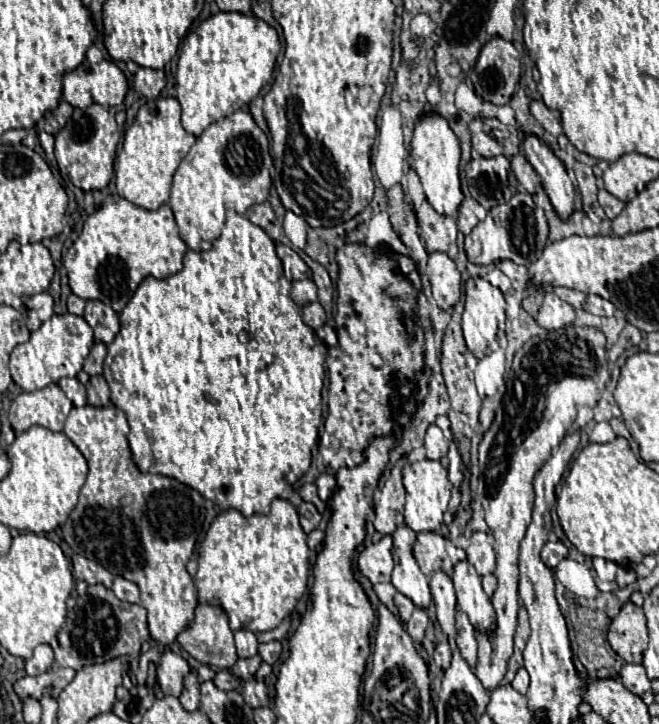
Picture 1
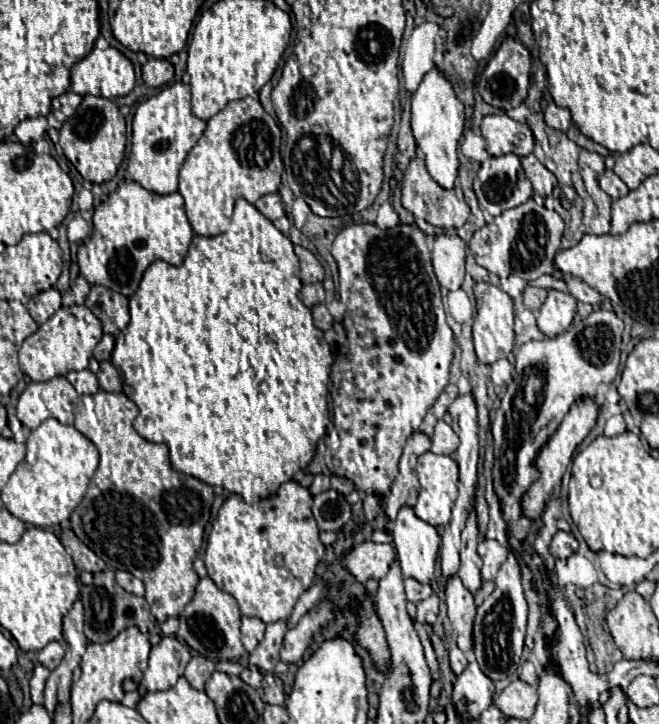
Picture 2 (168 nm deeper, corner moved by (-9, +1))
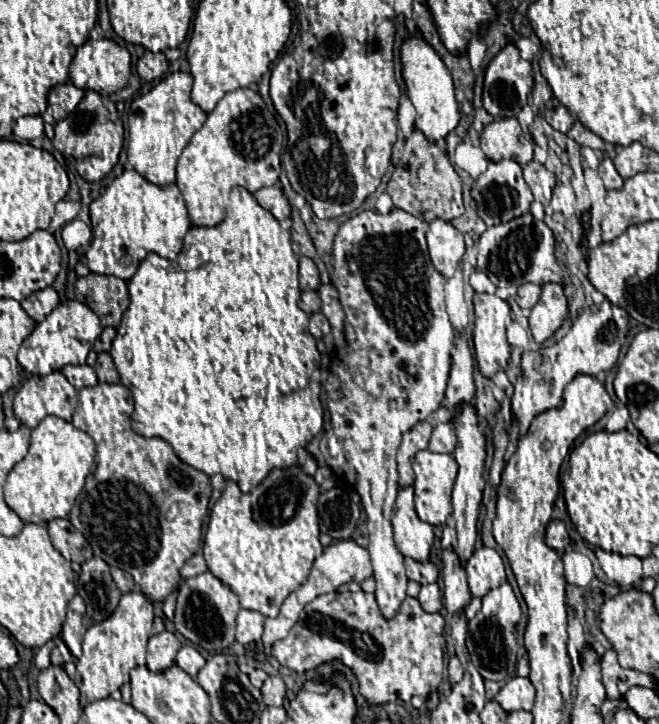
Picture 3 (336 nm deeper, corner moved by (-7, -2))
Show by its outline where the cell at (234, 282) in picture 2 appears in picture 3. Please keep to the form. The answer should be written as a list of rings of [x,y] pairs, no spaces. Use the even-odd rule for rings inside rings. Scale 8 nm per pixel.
[[[233,188],[225,220],[213,228],[197,228],[193,226],[185,240],[183,250],[177,260],[167,260],[157,254],[149,254],[137,274],[127,282],[129,286],[129,308],[117,328],[117,338],[109,350],[117,372],[121,376],[121,384],[131,390],[135,400],[135,412],[131,416],[133,430],[145,438],[163,438],[169,442],[179,456],[181,462],[193,466],[207,476],[221,474],[225,480],[233,480],[239,484],[241,492],[249,492],[259,482],[263,482],[269,472],[275,468],[291,468],[297,464],[297,452],[305,448],[313,436],[317,436],[323,428],[323,406],[319,400],[321,392],[321,352],[317,350],[317,340],[309,334],[309,316],[297,306],[301,290],[299,290],[299,274],[297,274],[297,256],[291,248],[289,232],[285,232],[275,216],[261,208],[253,194],[245,188]]]

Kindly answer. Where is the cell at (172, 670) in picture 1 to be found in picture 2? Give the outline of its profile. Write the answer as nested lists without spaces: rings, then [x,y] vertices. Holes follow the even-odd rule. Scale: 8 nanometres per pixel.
[[[173,635],[163,637],[157,645],[151,647],[149,667],[139,685],[139,693],[143,695],[145,691],[165,691],[173,687],[183,675],[189,659],[191,651],[185,643],[181,643]]]

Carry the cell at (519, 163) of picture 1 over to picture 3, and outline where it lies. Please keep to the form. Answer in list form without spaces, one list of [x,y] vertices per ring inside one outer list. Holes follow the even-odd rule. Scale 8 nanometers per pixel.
[[[531,160],[529,164],[523,166],[523,176],[525,182],[529,184],[535,200],[539,200],[543,206],[549,204],[552,198],[553,186],[555,186],[555,174],[549,172],[545,166],[539,162]]]

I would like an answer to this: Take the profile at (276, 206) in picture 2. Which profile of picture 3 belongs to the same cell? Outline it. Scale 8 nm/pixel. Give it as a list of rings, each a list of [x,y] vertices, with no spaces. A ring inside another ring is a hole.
[[[279,186],[261,188],[261,190],[257,190],[253,196],[255,196],[255,200],[259,202],[259,206],[263,206],[265,210],[269,210],[279,222],[285,220],[285,218],[289,218],[291,208],[289,208],[289,202],[287,202],[287,198],[283,196],[283,192],[281,192]]]

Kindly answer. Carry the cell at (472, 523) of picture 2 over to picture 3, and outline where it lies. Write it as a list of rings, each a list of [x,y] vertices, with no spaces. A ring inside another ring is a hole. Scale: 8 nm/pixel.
[[[463,406],[461,414],[453,418],[455,430],[457,430],[457,448],[453,452],[457,464],[459,464],[459,474],[453,486],[453,518],[457,524],[457,536],[459,536],[459,560],[461,566],[467,566],[467,560],[473,554],[473,546],[477,540],[477,518],[479,518],[479,506],[481,506],[481,494],[483,494],[483,464],[485,464],[485,438],[483,438],[483,428],[479,424],[479,416],[473,406]]]

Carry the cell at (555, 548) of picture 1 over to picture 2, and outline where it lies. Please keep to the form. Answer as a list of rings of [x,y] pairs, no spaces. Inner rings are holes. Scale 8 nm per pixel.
[[[555,533],[555,537],[551,539],[551,545],[549,545],[551,553],[559,559],[567,559],[571,553],[577,551],[577,539],[571,535],[571,533]]]

